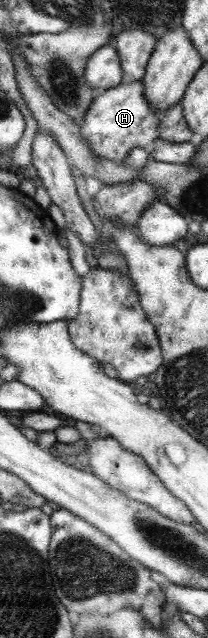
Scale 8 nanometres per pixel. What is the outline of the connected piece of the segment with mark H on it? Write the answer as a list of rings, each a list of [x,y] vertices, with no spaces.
[[[129,82],[105,89],[103,94],[94,97],[85,111],[85,118],[77,126],[81,138],[87,140],[87,146],[93,154],[121,164],[131,148],[152,152],[153,142],[159,136],[159,121],[160,113],[143,98],[142,83]]]

